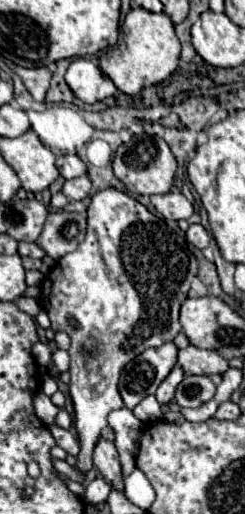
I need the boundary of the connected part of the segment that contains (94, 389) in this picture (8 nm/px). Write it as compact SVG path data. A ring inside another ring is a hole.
M106 188L106 190L96 192L96 194L92 196L92 202L90 202L90 206L88 206L88 236L90 236L90 244L88 244L88 240L84 238L84 242L76 248L76 252L70 252L70 254L62 256L62 258L56 262L56 266L52 268L52 272L48 274L48 278L44 280L46 296L40 296L40 298L48 304L48 306L44 306L44 310L46 310L46 314L48 314L48 318L50 318L50 322L52 322L52 330L54 330L54 332L58 332L58 330L60 330L60 332L66 332L66 334L70 336L70 340L72 340L70 350L68 350L68 352L70 352L70 358L72 358L72 362L70 362L70 378L72 378L72 380L70 380L70 398L72 398L72 402L74 402L74 428L76 428L78 440L80 440L80 454L76 456L76 466L74 466L74 468L76 468L78 472L82 472L82 474L90 472L90 468L92 468L92 450L94 450L96 442L100 440L104 428L108 428L108 422L106 422L108 414L110 414L112 410L124 408L124 402L122 402L120 392L118 392L118 380L120 380L122 368L124 368L134 356L142 354L146 348L156 348L156 346L162 346L164 342L174 340L174 336L182 330L182 326L180 326L180 322L178 322L178 312L180 312L182 302L184 302L186 296L188 296L190 282L194 280L194 276L196 276L196 272L198 272L198 262L196 262L194 254L190 252L190 248L188 248L188 244L186 244L186 238L184 238L182 234L178 236L176 232L172 232L172 230L166 226L166 222L164 222L162 218L158 218L158 216L152 214L146 206L142 206L140 202L136 202L134 198L130 198L128 194L124 194L124 192L116 190L116 188ZM68 316L74 316L74 318L80 322L80 330L76 330L76 328L72 328L72 326L68 324Z

